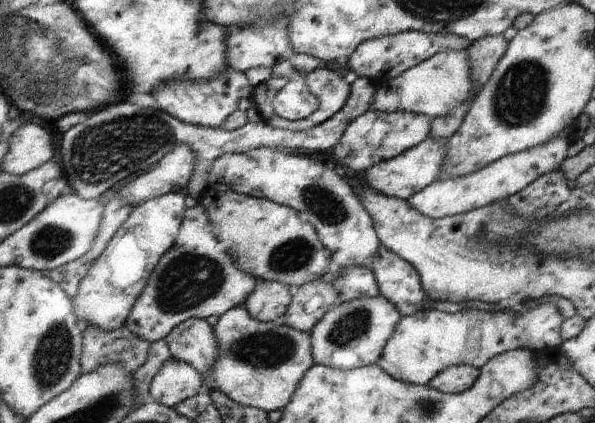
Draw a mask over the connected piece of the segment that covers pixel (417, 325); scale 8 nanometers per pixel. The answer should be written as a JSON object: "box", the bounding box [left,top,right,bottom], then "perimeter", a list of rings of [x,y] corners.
{"box":[376,303,564,385],"perimeter":[[[539,303],[535,308],[528,308],[525,313],[509,311],[484,311],[477,308],[465,308],[459,312],[448,313],[429,308],[401,317],[391,338],[383,347],[381,358],[376,362],[389,376],[404,383],[428,385],[437,374],[450,366],[469,365],[480,369],[489,359],[513,349],[529,349],[534,352],[543,349],[559,349],[564,341],[560,335],[563,317],[554,303]]]}

